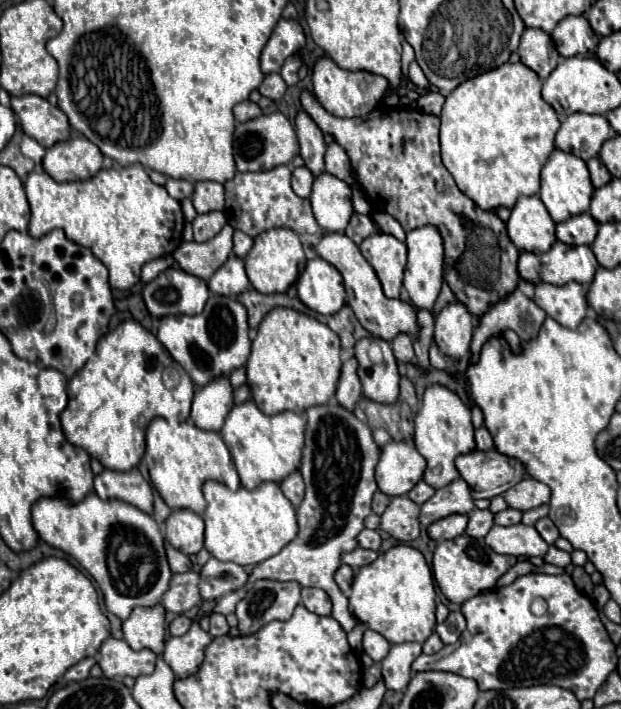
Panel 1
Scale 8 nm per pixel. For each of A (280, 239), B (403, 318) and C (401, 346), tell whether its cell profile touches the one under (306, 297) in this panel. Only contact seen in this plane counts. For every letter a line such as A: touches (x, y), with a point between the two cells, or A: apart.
A: touches (302, 270)
B: touches (338, 271)
C: apart

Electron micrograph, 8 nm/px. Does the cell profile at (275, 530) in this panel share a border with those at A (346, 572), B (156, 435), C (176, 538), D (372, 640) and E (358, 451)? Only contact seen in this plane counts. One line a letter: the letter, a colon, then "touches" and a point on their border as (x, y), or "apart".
A: apart
B: touches (219, 482)
C: touches (204, 529)
D: apart
E: touches (287, 543)

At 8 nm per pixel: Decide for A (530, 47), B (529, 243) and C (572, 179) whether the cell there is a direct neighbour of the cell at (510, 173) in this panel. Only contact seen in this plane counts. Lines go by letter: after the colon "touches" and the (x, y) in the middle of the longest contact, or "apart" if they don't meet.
A: touches (532, 70)
B: touches (522, 196)
C: touches (541, 170)

